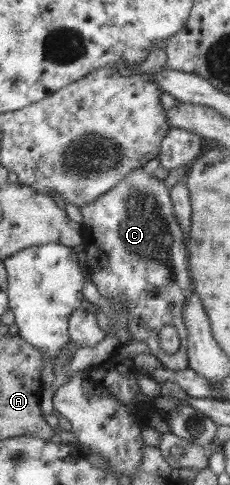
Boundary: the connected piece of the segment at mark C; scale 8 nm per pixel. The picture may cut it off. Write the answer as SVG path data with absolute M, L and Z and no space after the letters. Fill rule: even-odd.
M139 167L139 169L131 171L131 173L127 173L127 175L121 178L110 190L98 195L93 202L82 205L79 208L79 211L82 219L82 223L79 226L83 244L82 251L85 253L86 257L86 271L90 275L90 279L93 282L93 285L96 287L96 290L99 292L99 295L108 300L114 299L114 301L120 301L122 305L126 305L126 307L128 307L128 332L130 333L130 337L132 337L132 339L135 341L143 341L143 343L146 343L148 349L147 352L154 355L160 361L163 368L167 368L172 371L185 370L185 368L187 368L188 359L186 356L186 329L182 318L182 305L190 296L190 293L192 293L192 285L190 283L186 267L187 253L183 243L184 235L181 233L181 228L175 219L170 195L168 194L166 185L163 183L163 181L151 177L149 174L143 171L142 167ZM149 287L153 287L154 294L149 294ZM164 325L171 325L171 327L174 327L180 341L177 352L170 355L165 354L165 352L159 348L159 344L157 344L157 332Z

